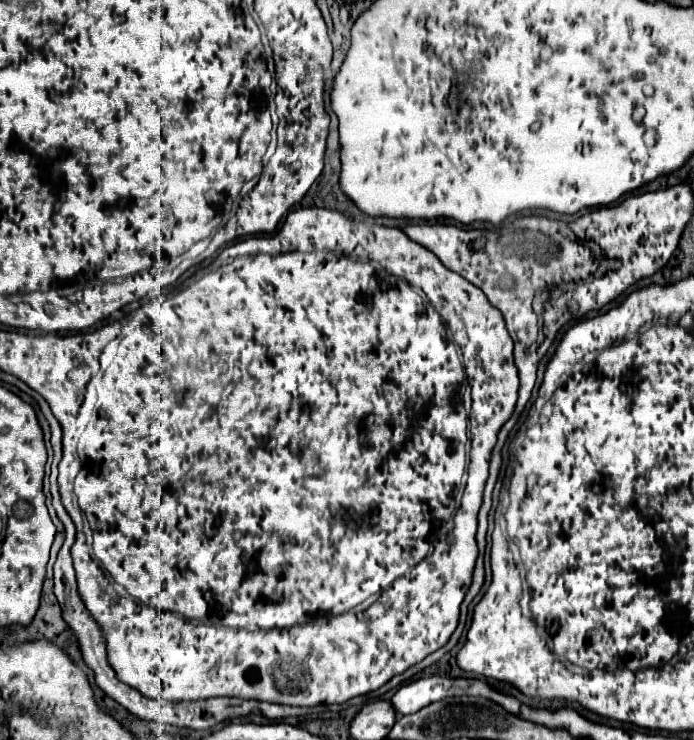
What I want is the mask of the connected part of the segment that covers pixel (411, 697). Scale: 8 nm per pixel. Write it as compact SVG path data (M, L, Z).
M428 676L404 684L392 696L392 706L396 710L396 716L404 716L404 714L414 714L416 710L422 710L424 706L448 696L452 696L452 678Z

